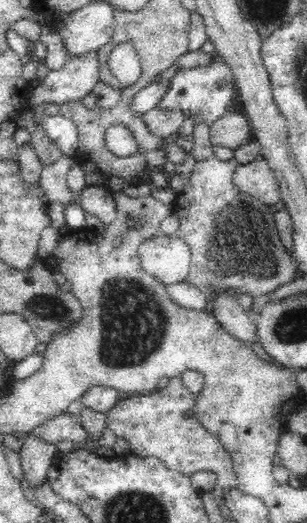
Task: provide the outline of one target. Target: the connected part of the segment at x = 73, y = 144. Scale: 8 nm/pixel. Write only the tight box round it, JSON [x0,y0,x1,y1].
[41,116,79,156]

